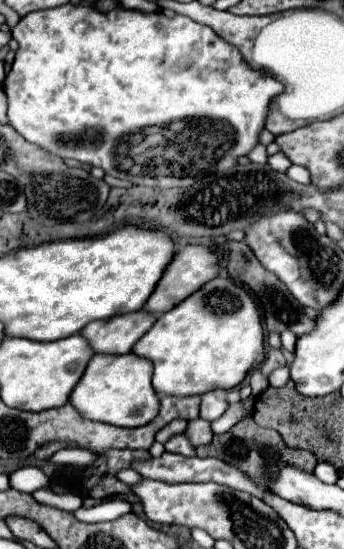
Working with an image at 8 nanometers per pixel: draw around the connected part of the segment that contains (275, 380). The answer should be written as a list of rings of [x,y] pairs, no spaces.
[[[287,366],[276,369],[269,377],[269,384],[272,387],[280,388],[290,379],[290,373]]]

